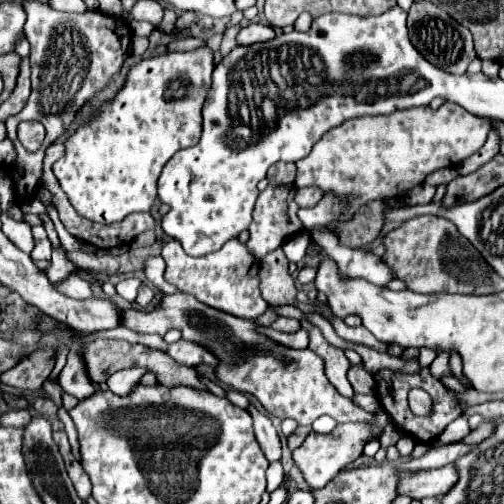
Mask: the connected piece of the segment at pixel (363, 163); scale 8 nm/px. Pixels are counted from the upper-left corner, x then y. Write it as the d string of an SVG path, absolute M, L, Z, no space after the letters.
M451 102L437 110L421 106L387 116L351 118L331 128L311 154L297 162L295 186L319 186L323 192L333 190L339 196L349 196L351 208L341 216L341 220L349 220L361 204L387 196L401 198L433 170L461 164L485 144L491 122L491 118L475 116Z

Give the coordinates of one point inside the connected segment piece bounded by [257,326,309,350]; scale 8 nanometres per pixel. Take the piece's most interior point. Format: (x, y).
(299, 340)

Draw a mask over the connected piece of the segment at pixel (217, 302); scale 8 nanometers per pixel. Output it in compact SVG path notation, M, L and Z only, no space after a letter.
M237 238L227 242L221 250L207 256L199 256L199 258L185 254L179 242L169 240L163 246L161 256L167 264L165 280L169 284L175 284L185 294L195 296L199 302L211 308L217 308L235 318L247 318L247 320L259 318L269 308L269 304L261 298L261 292L259 292L259 262L247 252L245 244L241 244Z

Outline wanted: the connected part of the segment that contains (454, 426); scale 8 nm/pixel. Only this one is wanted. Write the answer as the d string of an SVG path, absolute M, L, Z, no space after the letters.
M461 414L457 420L453 420L445 430L443 434L433 442L433 444L451 444L451 442L459 442L463 436L467 436L471 432L469 428L469 418L465 414Z

